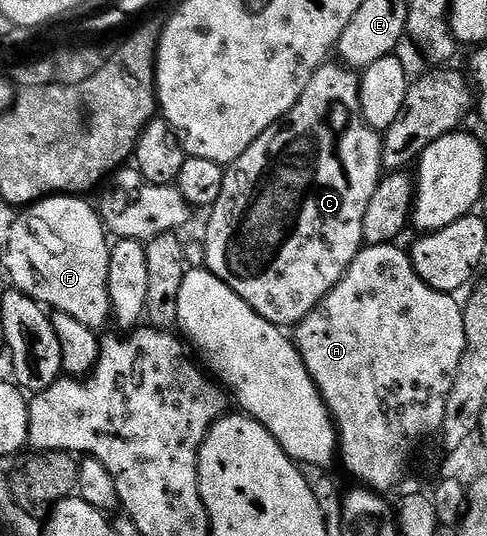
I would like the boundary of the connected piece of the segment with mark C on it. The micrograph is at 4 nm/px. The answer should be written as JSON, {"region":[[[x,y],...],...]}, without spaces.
{"region":[[[325,62],[324,66],[319,67],[314,73],[314,77],[310,77],[310,85],[306,85],[302,97],[298,97],[291,113],[270,125],[270,129],[266,129],[266,133],[262,133],[262,137],[258,137],[258,141],[254,141],[254,145],[250,145],[250,149],[246,149],[246,153],[242,153],[242,157],[238,157],[225,170],[222,193],[210,209],[209,215],[212,216],[209,217],[208,228],[204,231],[204,259],[208,262],[205,263],[207,270],[215,273],[226,285],[230,285],[230,289],[234,289],[234,293],[238,293],[238,297],[242,297],[246,305],[250,305],[262,317],[266,317],[266,321],[270,321],[275,327],[295,328],[332,292],[334,285],[342,281],[346,269],[350,269],[354,257],[358,257],[361,247],[365,246],[362,221],[366,221],[370,197],[374,197],[374,189],[378,189],[382,178],[381,140],[381,132],[368,126],[360,108],[360,75],[353,68],[343,66],[339,62]]]}

